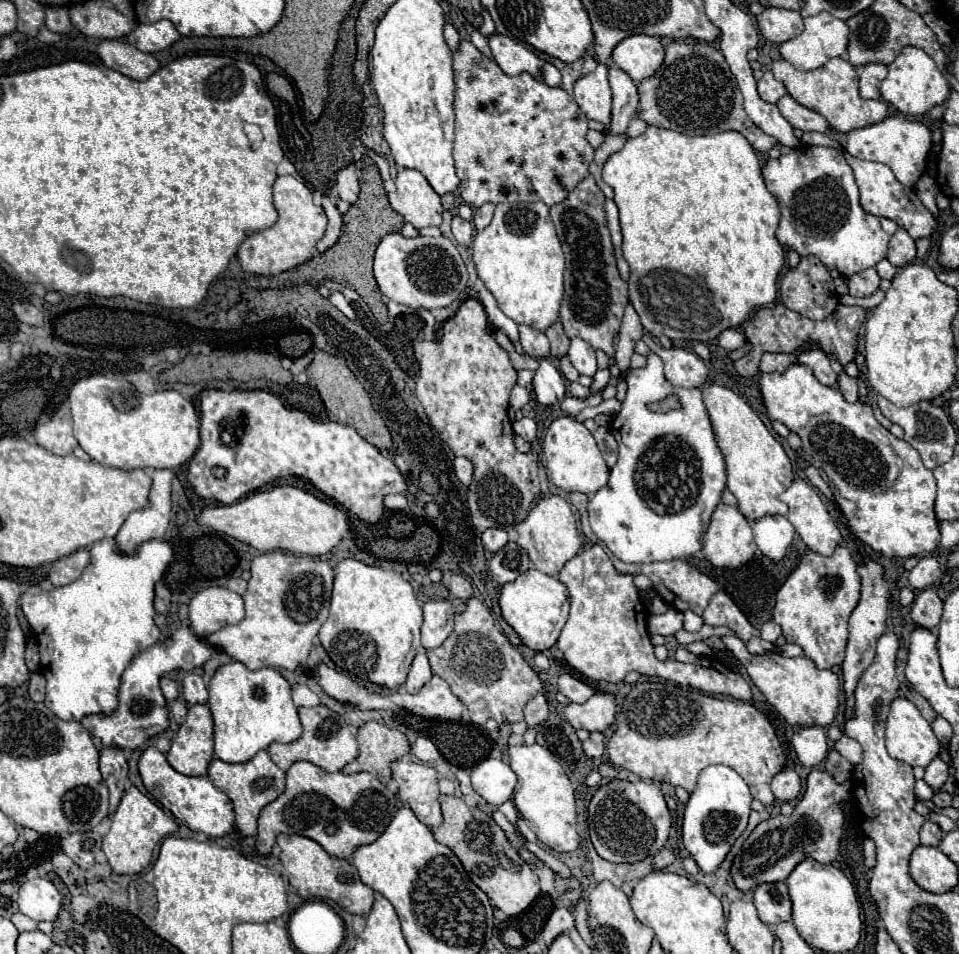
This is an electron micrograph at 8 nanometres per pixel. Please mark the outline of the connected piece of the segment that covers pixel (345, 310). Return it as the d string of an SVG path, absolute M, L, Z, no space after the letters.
M331 291L331 295L329 295L329 301L345 315L345 317L349 317L349 319L353 319L355 321L355 311L351 309L351 305L349 305L349 301L345 299L345 295L341 293L341 291Z

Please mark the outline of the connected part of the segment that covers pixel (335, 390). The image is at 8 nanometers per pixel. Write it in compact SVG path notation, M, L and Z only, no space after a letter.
M315 351L315 359L313 359L313 361L311 361L311 365L309 365L309 367L307 367L307 368L306 368L306 369L307 369L307 373L306 373L306 370L305 370L305 371L304 371L304 372L302 372L302 373L300 373L300 374L299 374L299 375L298 375L298 376L296 376L296 377L293 377L293 378L294 378L294 380L296 380L296 381L297 381L297 383L299 383L299 384L301 384L301 385L311 385L311 386L312 386L312 387L315 387L315 388L316 388L316 386L313 386L313 385L312 385L312 384L311 384L311 380L310 380L310 376L309 376L309 375L311 375L311 377L313 377L313 381L315 381L315 385L317 385L317 391L319 391L319 395L321 395L321 399L323 399L323 403L325 403L325 409L327 409L327 415L329 415L329 419L331 419L331 421L335 421L335 423L343 423L343 425L349 425L349 427L355 427L355 431L359 431L359 435L363 435L363 439L367 439L367 441L369 441L369 443L371 443L371 445L375 445L375 447L379 447L379 449L381 449L381 451L383 451L383 449L389 449L389 447L391 447L391 435L389 435L389 429L387 429L387 427L385 427L385 423L383 423L383 419L381 419L381 415L379 415L379 413L377 413L377 411L375 411L375 409L373 409L373 405L371 405L371 399L369 399L369 395L367 395L367 391L365 391L365 389L363 389L363 385L361 385L361 383L359 383L359 381L357 381L357 377L355 377L355 375L353 375L353 373L351 373L351 369L349 369L349 367L347 367L347 363L345 363L345 359L341 359L341 357L335 357L335 355L329 355L329 353L323 353L323 351Z

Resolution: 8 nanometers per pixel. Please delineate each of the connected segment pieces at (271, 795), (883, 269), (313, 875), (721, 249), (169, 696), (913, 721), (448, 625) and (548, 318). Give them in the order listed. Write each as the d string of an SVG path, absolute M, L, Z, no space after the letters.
M259 751L247 763L225 763L221 759L213 759L209 765L209 779L219 787L235 805L235 825L245 837L255 837L257 833L257 817L265 805L275 801L285 789L285 773L271 761L267 751Z
M881 259L881 261L875 265L875 269L877 269L877 273L879 273L881 279L893 279L895 273L897 273L897 269L895 269L887 259Z
M279 835L277 845L281 847L281 863L285 867L285 877L303 899L331 899L341 909L353 915L367 915L371 911L373 889L361 883L357 869L349 861L325 853L325 849L319 843L301 835Z
M649 127L643 135L635 139L627 139L621 151L613 153L607 163L603 165L603 181L615 191L615 203L619 207L619 223L623 233L623 257L627 259L631 267L631 279L629 279L629 301L635 307L637 315L641 317L641 325L645 331L649 331L653 337L667 335L669 339L695 339L695 341L711 341L725 329L735 329L743 321L749 319L749 315L775 301L777 295L777 277L783 267L783 247L775 239L775 229L779 225L779 205L775 197L767 191L763 177L761 177L761 165L753 151L753 147L747 143L743 135L737 131L723 131L717 135L683 135L671 129L659 129Z
M163 677L163 679L161 679L161 691L163 691L163 695L165 695L167 701L173 701L173 699L179 695L177 683L175 683L173 679L169 679L169 677Z
M897 697L893 703L891 703L891 711L889 711L889 717L887 717L887 731L885 731L885 745L887 745L887 753L897 759L897 761L903 761L911 767L927 767L939 753L939 741L937 737L933 735L931 731L931 725L929 721L925 721L919 713L919 709L909 701L909 699L903 699L903 697Z
M427 601L423 605L421 643L425 649L439 647L453 631L455 613L463 611L463 605L455 607L451 601Z
M499 203L493 221L483 231L477 231L471 249L479 279L495 295L499 309L507 317L511 317L515 323L525 323L539 331L545 331L551 323L559 319L559 303L563 299L565 257L549 217L549 207L545 203Z

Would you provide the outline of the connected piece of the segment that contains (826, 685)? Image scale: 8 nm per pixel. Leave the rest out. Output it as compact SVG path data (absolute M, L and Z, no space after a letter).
M735 635L723 637L723 643L727 645L727 649L735 653L735 657L743 655L743 659L739 661L751 677L751 681L789 725L827 727L833 723L839 707L839 677L833 671L817 669L807 657L789 659L777 653L775 659L767 655L753 655L747 651L745 643Z

